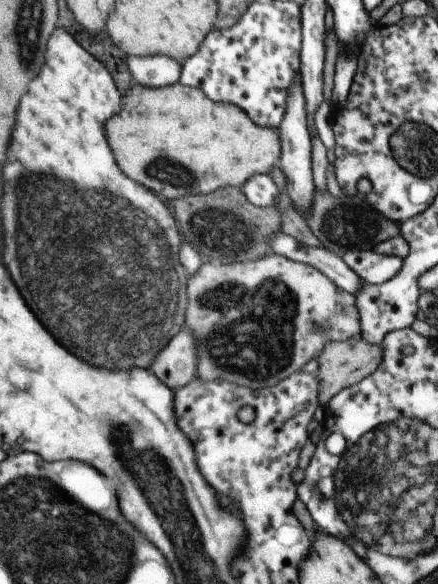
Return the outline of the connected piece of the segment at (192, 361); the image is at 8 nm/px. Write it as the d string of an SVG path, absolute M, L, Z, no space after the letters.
M183 328L160 349L148 370L169 389L182 388L195 376L197 362L194 333Z

